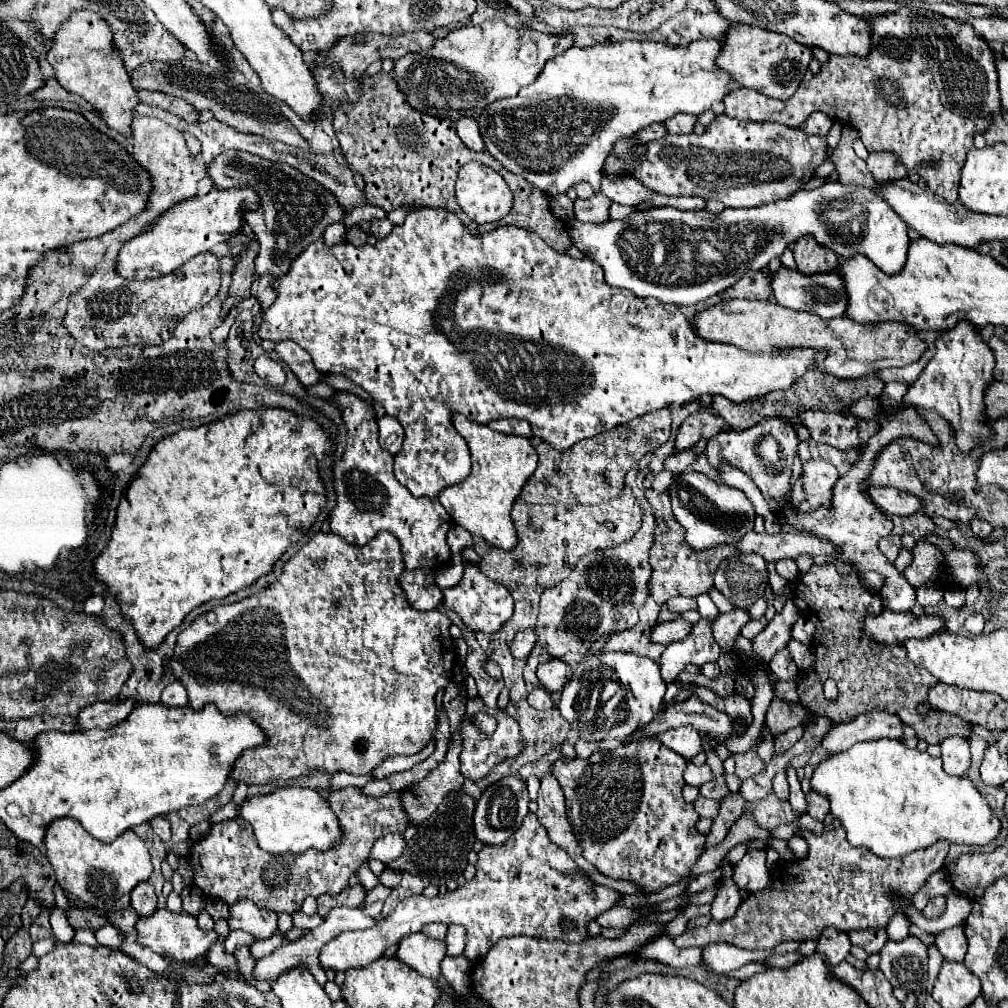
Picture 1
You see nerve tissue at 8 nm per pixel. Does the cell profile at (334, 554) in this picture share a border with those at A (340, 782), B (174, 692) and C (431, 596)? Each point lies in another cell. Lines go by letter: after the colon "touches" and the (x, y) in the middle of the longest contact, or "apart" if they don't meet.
A: touches (351, 773)
B: touches (184, 688)
C: touches (406, 597)

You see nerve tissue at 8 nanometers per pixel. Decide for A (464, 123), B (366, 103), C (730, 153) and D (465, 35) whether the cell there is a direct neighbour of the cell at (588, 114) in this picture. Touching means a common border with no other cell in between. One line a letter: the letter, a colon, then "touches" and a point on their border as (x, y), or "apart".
A: touches (480, 133)
B: touches (495, 159)
C: touches (617, 140)
D: touches (527, 84)

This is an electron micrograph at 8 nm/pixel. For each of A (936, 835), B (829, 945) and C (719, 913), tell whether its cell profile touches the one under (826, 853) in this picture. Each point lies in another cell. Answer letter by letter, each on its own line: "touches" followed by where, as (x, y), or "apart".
A: touches (888, 857)
B: touches (831, 926)
C: touches (729, 918)

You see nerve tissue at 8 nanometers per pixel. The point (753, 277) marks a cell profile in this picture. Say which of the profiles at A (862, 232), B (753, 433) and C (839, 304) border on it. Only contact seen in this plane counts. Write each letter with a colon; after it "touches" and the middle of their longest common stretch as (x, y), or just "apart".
A: touches (757, 269)
B: apart
C: touches (770, 287)

